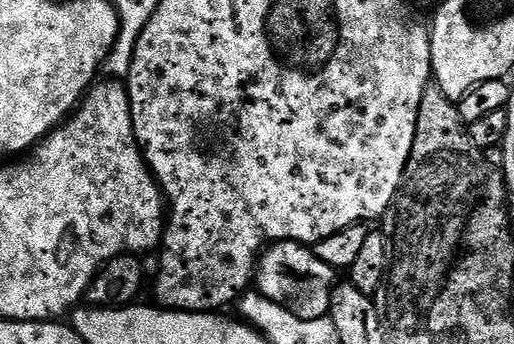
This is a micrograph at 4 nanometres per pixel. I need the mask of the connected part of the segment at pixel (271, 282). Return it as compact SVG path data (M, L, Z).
M275 243L266 246L259 256L255 272L256 290L300 319L324 319L329 314L335 272L319 261L316 250L303 243Z

